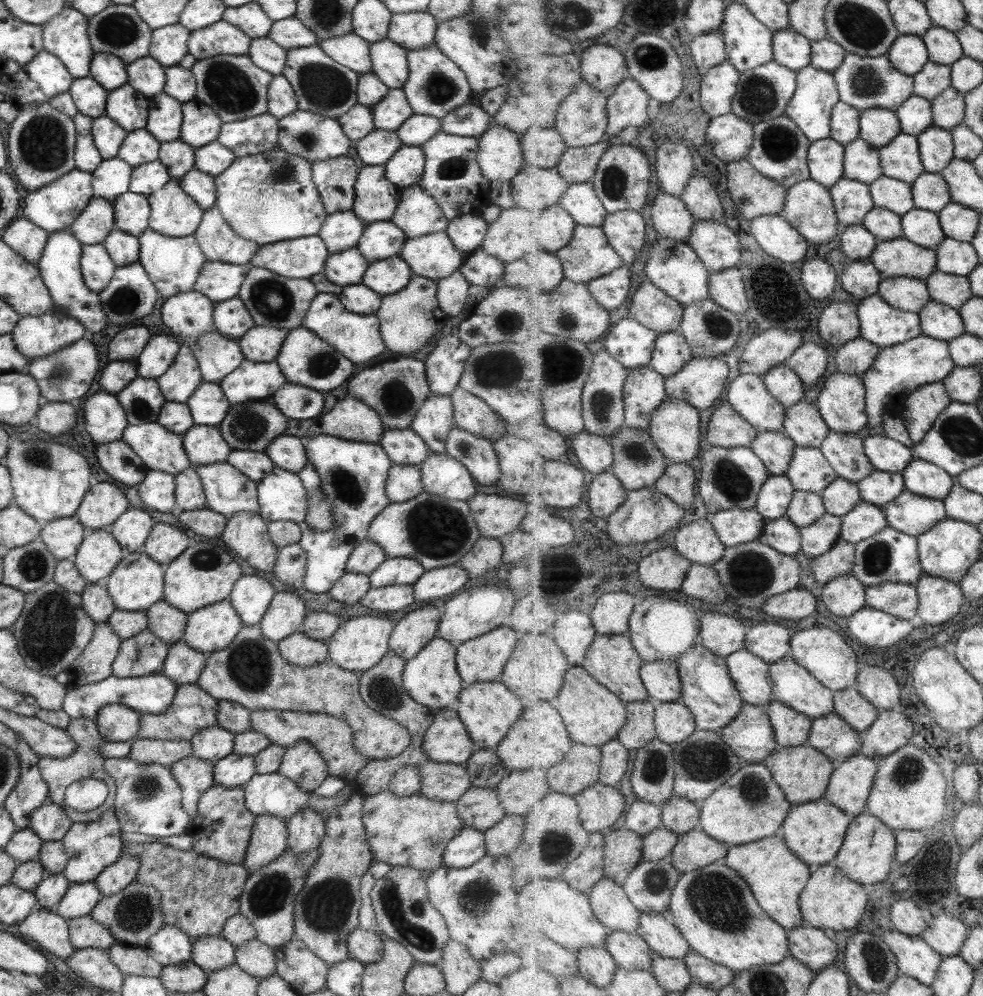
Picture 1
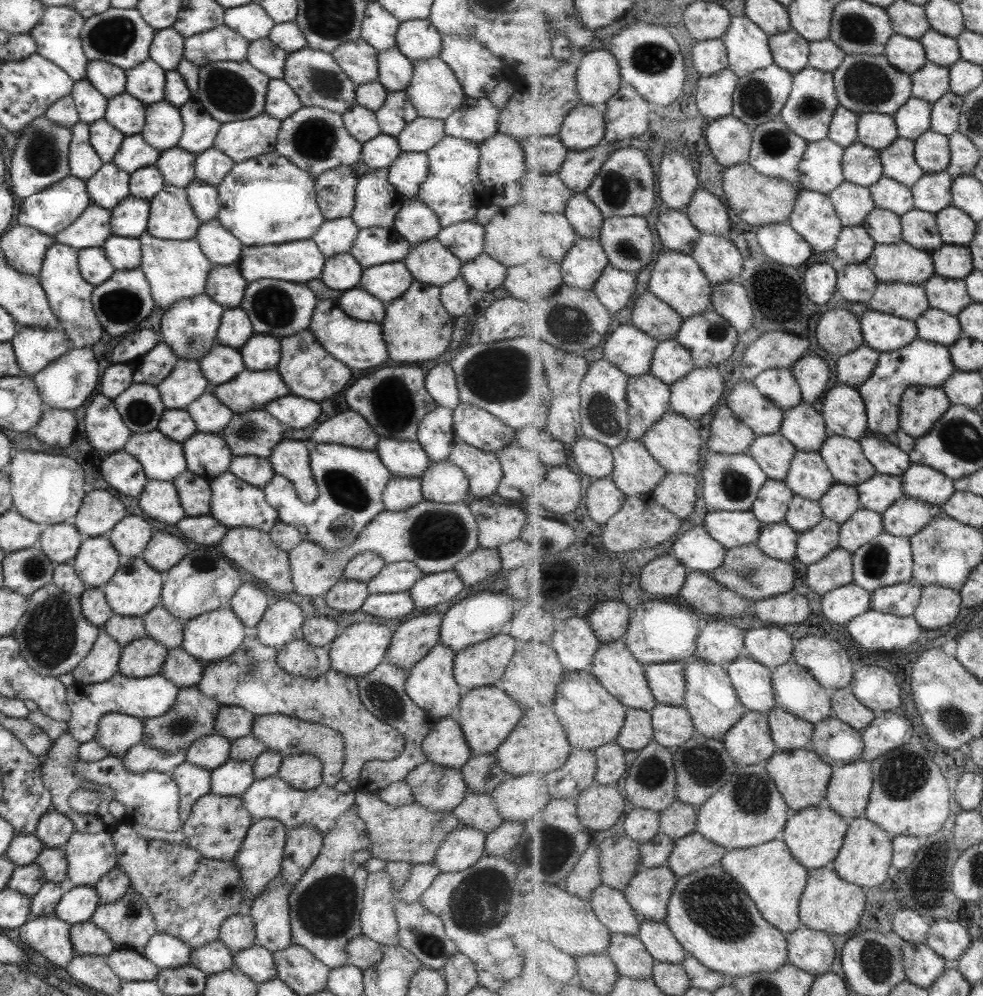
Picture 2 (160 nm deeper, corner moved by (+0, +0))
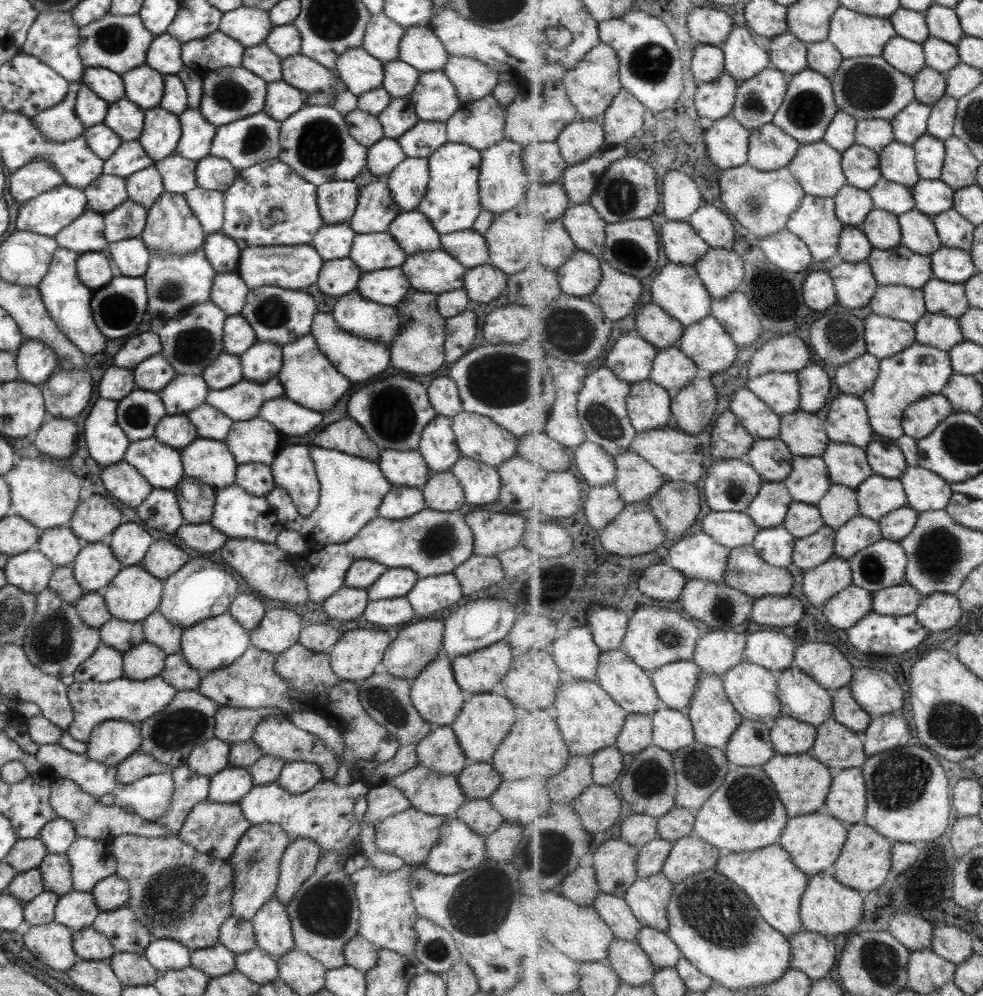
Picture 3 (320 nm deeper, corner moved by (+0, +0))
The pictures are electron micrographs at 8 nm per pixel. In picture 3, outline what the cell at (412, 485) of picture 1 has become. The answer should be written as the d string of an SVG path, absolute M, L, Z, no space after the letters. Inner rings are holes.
M391 485L389 492L381 499L377 512L381 518L397 521L410 518L425 508L419 488Z

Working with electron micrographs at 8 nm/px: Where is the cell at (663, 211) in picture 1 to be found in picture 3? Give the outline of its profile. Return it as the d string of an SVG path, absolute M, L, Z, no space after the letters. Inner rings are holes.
M667 220L661 229L662 244L670 262L695 265L711 247L688 222Z

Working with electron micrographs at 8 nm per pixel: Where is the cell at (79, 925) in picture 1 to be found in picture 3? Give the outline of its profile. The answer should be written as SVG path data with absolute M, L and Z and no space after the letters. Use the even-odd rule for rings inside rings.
M93 927L73 931L71 935L72 949L79 959L88 961L108 960L116 951L107 938L99 934Z

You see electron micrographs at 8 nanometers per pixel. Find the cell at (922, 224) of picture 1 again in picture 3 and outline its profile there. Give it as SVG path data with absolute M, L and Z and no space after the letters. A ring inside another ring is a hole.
M915 208L901 214L902 245L916 251L917 254L932 255L942 247L940 234L933 216Z

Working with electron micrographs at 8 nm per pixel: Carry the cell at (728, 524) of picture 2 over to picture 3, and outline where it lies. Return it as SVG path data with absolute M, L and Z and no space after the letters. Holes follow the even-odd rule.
M713 511L704 518L702 532L732 550L754 545L761 528L747 513Z

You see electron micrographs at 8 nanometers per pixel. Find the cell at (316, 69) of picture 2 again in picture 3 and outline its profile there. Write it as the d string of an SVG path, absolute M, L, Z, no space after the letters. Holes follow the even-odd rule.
M300 53L280 60L281 81L306 95L343 91L338 76Z

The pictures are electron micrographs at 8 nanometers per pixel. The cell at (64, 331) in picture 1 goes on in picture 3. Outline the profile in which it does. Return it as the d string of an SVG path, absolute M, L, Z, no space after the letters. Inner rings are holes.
M23 337L15 355L19 381L40 385L57 369L56 354L48 346L32 338Z

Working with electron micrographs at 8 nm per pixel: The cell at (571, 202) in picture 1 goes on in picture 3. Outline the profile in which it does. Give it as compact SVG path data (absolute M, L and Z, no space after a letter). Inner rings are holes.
M590 202L587 204L571 204L561 219L565 228L574 238L577 250L584 250L602 258L602 250L606 241L608 222L597 212Z

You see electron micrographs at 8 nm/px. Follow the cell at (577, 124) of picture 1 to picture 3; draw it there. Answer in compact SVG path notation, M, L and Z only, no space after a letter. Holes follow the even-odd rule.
M579 116L571 125L565 127L556 141L566 162L569 165L579 164L603 148L604 125Z

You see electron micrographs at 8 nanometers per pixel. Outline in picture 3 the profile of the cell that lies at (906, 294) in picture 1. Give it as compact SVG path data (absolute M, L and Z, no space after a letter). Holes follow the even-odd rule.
M879 285L870 309L881 316L916 325L928 313L924 290L903 285Z

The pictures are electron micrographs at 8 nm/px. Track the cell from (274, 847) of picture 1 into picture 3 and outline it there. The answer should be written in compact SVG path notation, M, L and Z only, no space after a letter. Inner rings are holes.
M263 823L250 826L240 837L233 852L225 859L233 871L230 916L249 921L273 897L281 855L290 843L285 831L277 824Z

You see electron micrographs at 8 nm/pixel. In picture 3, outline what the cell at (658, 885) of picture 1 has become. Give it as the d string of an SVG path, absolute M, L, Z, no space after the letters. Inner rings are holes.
M664 872L638 878L624 896L638 919L647 927L668 932L668 904L676 884Z

